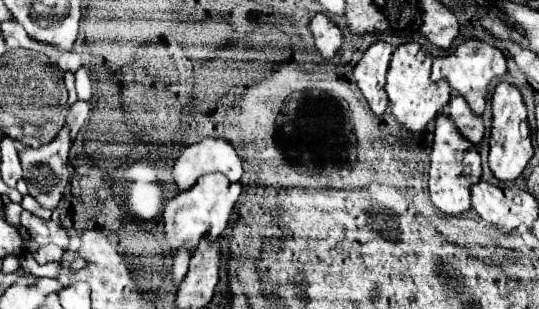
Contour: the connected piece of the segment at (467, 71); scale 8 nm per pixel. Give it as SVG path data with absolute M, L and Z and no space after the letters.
M478 39L464 41L462 45L456 47L454 53L450 53L446 57L436 57L434 65L432 65L432 81L444 79L454 93L458 93L466 99L466 103L470 105L470 109L476 115L484 113L486 91L488 91L490 81L500 79L504 75L506 75L506 57L502 55L502 51L496 49L494 45L478 41Z

